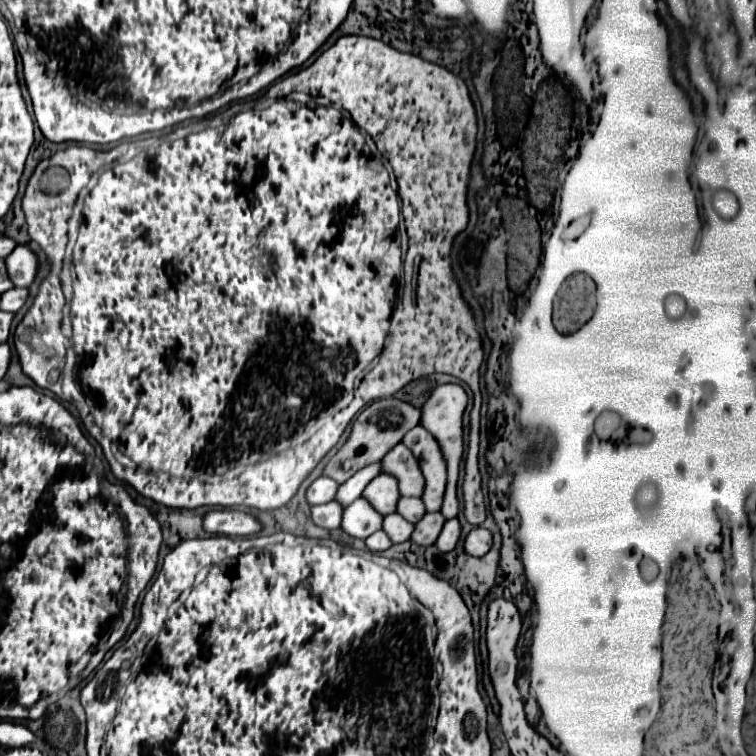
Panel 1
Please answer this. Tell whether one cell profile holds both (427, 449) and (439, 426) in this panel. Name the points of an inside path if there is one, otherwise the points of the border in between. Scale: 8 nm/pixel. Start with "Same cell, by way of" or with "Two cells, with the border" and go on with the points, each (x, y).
Two cells, with the border (421, 424), (435, 436), (435, 439), (437, 439), (438, 444), (441, 446), (442, 456), (444, 456), (446, 461), (446, 472), (448, 473), (446, 484)

